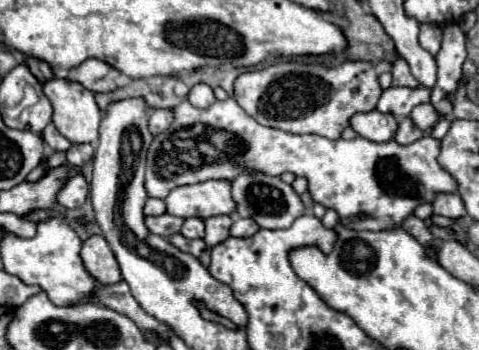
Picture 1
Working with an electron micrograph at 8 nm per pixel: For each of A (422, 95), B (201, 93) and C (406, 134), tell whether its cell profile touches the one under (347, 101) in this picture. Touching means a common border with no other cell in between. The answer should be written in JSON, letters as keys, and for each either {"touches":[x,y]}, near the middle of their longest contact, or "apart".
{"A":{"touches":[379,99]},"B":"apart","C":"apart"}

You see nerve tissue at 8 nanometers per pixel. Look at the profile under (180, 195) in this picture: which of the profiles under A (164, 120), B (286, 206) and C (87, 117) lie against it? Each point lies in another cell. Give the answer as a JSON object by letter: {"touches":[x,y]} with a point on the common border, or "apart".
{"A":"apart","B":{"touches":[232,197]},"C":"apart"}

